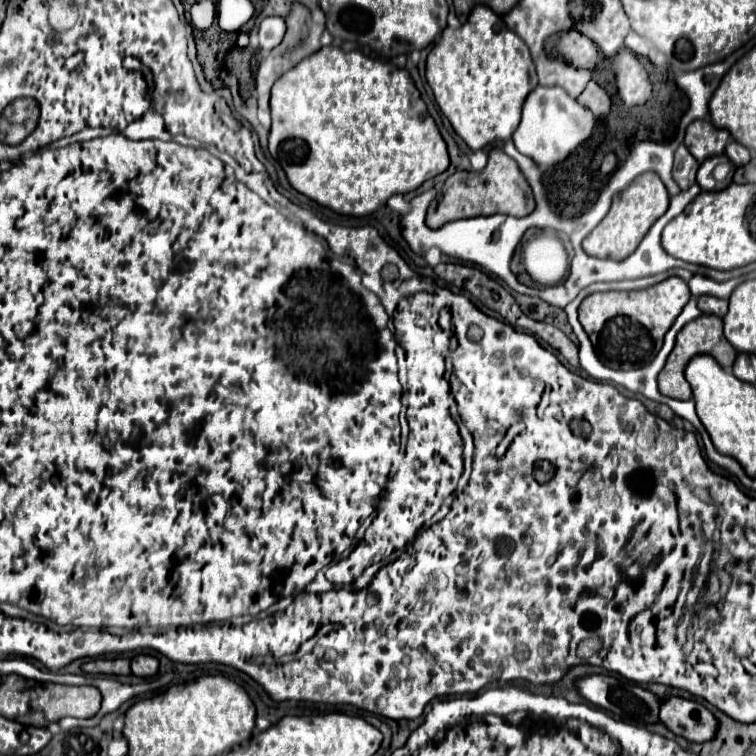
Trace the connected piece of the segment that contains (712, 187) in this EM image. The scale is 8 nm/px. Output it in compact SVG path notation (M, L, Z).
M715 155L715 157L709 157L705 163L701 163L699 173L697 173L697 183L699 183L699 187L701 187L703 191L721 191L721 189L725 189L725 187L731 183L731 179L733 179L733 169L729 171L729 175L727 175L725 181L715 181L713 169L715 169L719 163L729 163L729 165L731 165L731 161L729 161L727 155Z

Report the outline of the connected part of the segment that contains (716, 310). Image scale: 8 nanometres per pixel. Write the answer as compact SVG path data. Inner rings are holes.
M701 295L697 299L697 305L699 305L701 313L711 313L711 315L717 315L717 317L723 317L727 313L727 301L711 297L711 295Z

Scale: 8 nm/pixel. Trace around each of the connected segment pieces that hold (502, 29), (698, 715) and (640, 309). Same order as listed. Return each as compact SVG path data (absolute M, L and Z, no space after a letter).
M477 5L459 29L443 29L439 43L427 55L425 79L441 113L473 151L485 149L497 139L511 139L521 121L521 107L537 87L527 45L485 5Z
M683 697L661 701L659 719L669 731L695 743L713 739L717 731L717 721L711 711L697 701L689 701Z
M669 277L641 291L607 291L587 295L579 305L579 321L587 331L597 357L613 369L643 367L663 345L663 337L691 299L689 285L681 277Z

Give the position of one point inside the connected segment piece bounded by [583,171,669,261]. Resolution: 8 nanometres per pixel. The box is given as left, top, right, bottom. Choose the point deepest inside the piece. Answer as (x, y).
(633, 211)

